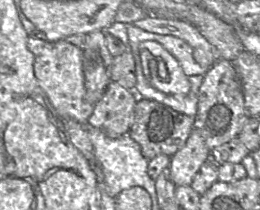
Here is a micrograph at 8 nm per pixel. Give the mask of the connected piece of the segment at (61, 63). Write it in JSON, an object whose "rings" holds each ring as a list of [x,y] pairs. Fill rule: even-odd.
{"rings":[[[33,36],[28,37],[27,47],[34,56],[34,74],[38,84],[58,116],[62,120],[71,119],[86,125],[96,104],[85,99],[82,50],[66,39],[51,42]]]}

